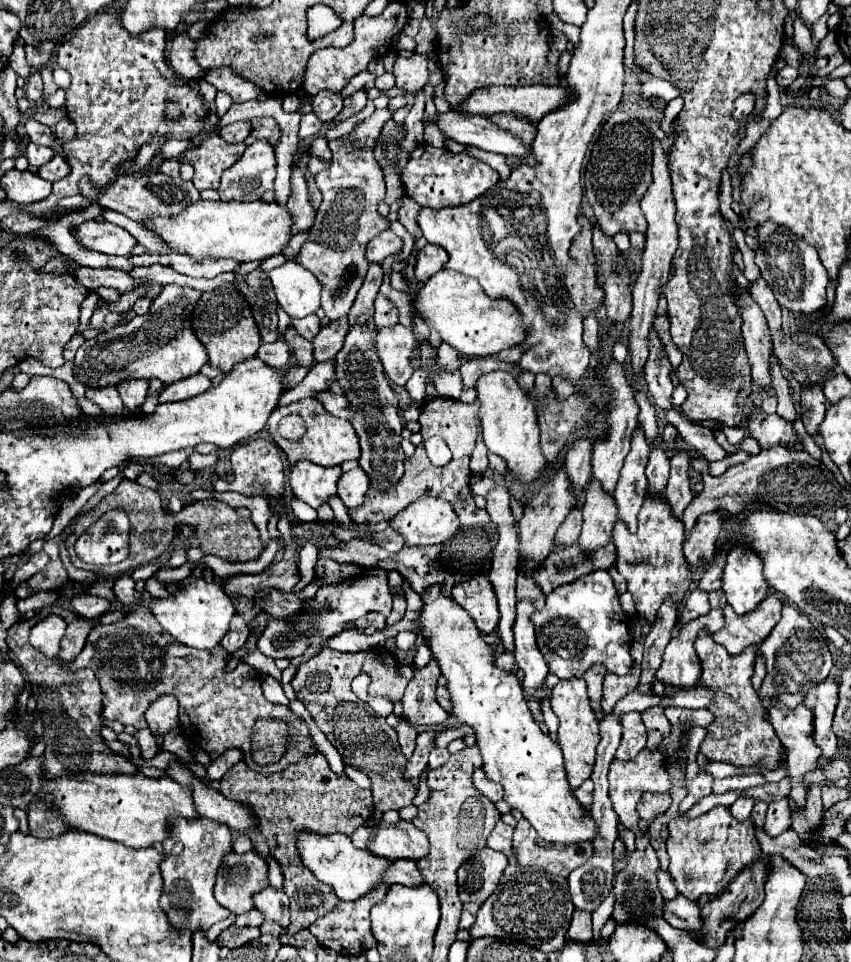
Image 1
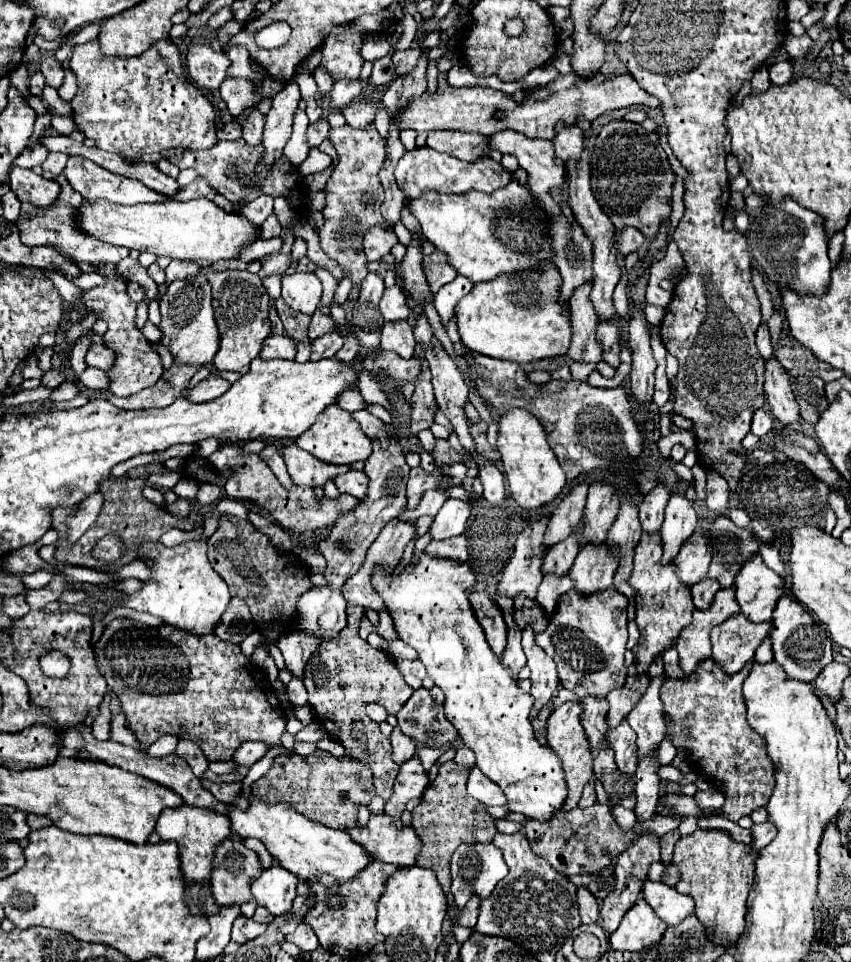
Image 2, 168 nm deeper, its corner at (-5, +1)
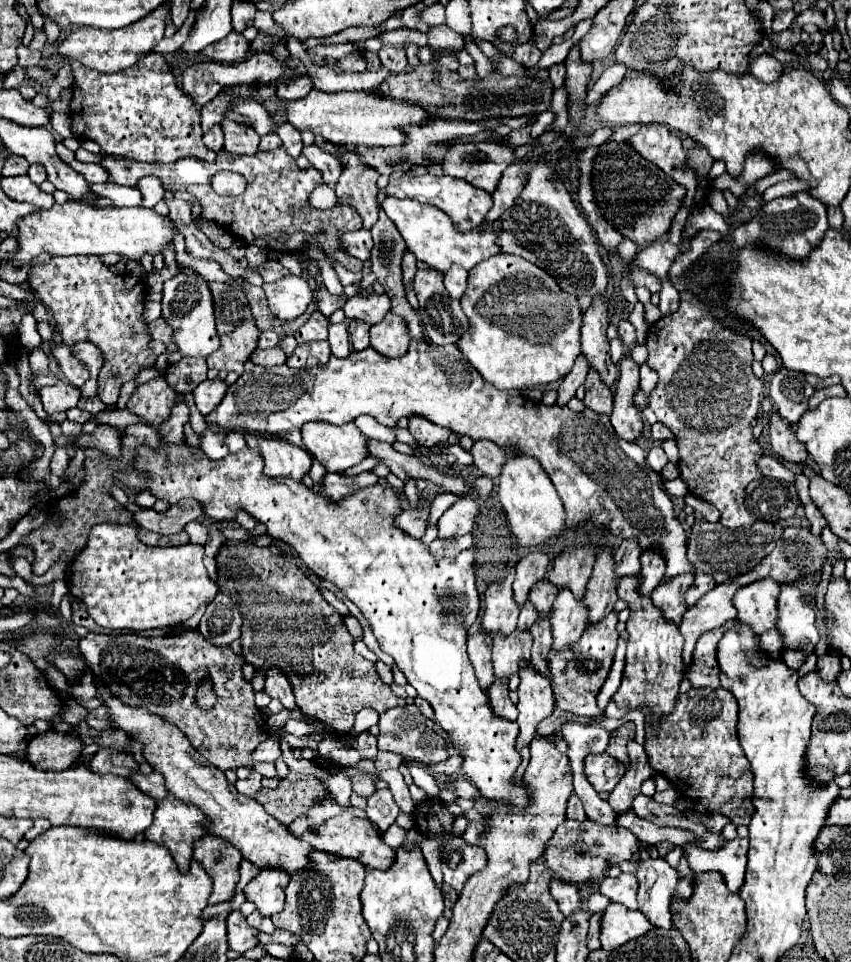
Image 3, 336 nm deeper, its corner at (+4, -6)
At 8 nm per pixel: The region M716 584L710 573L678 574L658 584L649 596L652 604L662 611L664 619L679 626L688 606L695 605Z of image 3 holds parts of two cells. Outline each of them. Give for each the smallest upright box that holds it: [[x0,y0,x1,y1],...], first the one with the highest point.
[[685,573,716,605],[650,574,694,626]]

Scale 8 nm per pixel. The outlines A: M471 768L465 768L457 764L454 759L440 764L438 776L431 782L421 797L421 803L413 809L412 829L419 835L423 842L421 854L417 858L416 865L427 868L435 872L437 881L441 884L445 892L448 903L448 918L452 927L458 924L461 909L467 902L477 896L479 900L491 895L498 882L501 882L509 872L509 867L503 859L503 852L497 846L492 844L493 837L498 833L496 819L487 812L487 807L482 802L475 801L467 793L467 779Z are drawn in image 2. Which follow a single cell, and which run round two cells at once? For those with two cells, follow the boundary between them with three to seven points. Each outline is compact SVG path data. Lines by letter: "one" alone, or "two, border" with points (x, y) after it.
A: two, border (491, 843), (462, 843), (454, 850), (450, 857), (450, 891), (460, 909)

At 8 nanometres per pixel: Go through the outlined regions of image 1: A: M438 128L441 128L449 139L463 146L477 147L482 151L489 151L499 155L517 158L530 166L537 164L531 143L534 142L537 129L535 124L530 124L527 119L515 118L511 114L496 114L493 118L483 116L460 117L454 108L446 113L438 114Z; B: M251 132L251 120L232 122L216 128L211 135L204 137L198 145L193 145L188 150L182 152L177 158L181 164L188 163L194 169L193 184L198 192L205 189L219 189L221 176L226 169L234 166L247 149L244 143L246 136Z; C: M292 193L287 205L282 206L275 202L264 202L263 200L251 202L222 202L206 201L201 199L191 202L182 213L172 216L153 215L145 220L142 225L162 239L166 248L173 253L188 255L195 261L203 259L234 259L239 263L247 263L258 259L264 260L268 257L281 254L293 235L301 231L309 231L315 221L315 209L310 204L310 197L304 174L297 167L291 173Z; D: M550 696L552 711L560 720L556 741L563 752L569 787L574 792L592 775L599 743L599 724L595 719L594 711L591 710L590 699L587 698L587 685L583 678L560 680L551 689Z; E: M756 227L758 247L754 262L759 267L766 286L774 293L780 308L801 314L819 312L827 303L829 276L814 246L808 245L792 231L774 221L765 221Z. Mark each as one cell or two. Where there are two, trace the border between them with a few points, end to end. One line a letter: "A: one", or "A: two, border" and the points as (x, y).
A: two, border (491, 118), (492, 121), (511, 131), (526, 144), (530, 145)
B: two, border (215, 130), (229, 142), (243, 142)
C: two, border (284, 206), (287, 208), (291, 218), (289, 232), (292, 235)
D: one
E: one

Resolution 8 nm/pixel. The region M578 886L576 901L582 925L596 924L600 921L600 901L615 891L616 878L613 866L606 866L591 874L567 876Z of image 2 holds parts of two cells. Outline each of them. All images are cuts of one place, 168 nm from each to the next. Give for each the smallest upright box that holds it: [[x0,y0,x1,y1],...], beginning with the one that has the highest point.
[[566,866,616,901],[576,887,600,925]]

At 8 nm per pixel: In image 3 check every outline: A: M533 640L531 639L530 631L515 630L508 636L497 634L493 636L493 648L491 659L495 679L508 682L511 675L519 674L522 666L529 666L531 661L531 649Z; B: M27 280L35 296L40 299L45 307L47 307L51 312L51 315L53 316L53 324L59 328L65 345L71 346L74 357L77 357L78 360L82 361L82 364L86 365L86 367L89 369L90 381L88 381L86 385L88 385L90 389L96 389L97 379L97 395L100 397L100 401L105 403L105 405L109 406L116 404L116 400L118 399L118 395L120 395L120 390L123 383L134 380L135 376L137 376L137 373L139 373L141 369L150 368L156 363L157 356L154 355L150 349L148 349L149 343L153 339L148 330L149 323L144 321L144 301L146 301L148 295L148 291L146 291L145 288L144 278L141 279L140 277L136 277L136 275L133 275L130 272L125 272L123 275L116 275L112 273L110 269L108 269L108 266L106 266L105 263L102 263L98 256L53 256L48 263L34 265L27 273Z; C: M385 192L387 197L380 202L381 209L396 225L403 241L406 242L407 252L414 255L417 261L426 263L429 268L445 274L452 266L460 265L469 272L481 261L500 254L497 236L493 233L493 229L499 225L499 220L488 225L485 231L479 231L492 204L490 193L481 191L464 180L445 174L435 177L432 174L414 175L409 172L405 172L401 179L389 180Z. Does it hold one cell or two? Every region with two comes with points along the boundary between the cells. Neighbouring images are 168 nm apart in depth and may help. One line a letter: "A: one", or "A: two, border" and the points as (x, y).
A: one
B: two, border (72, 347), (77, 341), (87, 340), (98, 348), (103, 363), (99, 368), (97, 379)
C: two, border (387, 196), (415, 198), (433, 204), (443, 210), (461, 232), (478, 228)

